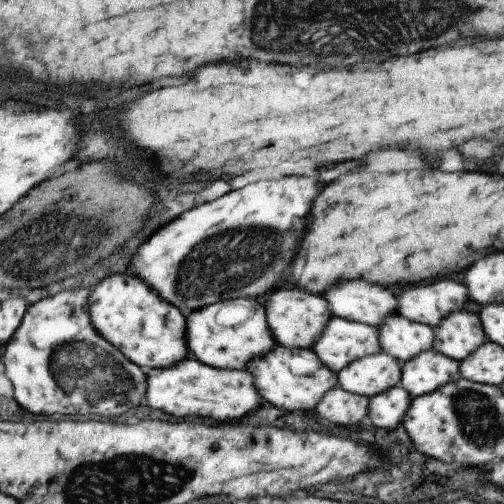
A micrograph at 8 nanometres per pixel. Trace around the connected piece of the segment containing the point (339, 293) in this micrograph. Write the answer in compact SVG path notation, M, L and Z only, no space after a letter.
M364 280L344 282L326 294L334 317L378 327L388 314L396 313L398 297L388 288Z

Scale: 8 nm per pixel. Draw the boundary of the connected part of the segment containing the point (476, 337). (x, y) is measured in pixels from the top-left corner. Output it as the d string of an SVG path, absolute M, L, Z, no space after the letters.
M465 310L448 314L438 326L434 326L432 349L446 357L462 361L487 340L480 315Z

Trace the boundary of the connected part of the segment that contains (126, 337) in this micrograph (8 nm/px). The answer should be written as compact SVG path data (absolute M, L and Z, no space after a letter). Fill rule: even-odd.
M112 274L91 289L86 304L93 328L107 342L124 354L128 361L143 370L171 368L190 356L186 346L184 314L153 292L144 280L132 274Z

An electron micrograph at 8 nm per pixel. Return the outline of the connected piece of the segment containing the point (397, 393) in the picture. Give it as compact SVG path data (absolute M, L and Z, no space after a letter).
M394 386L367 400L368 416L375 427L390 432L402 423L404 414L410 408L411 398L403 387Z

